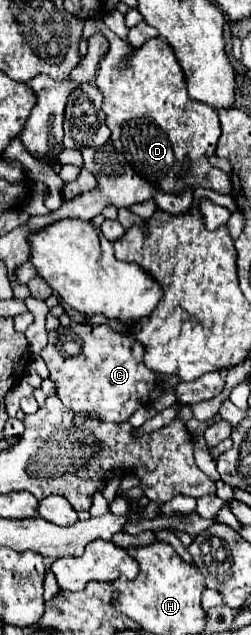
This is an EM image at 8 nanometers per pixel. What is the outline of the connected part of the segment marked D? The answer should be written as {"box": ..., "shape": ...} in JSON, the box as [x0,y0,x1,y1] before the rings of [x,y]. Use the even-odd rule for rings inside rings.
{"box":[81,19,231,193],"shape":[[[87,19],[84,23],[83,34],[81,35],[81,59],[87,53],[87,43],[96,33],[101,33],[109,41],[109,51],[97,69],[97,87],[103,93],[103,113],[107,115],[105,123],[111,129],[111,143],[121,153],[129,165],[149,183],[159,187],[163,193],[183,193],[187,187],[205,187],[215,193],[231,193],[231,179],[227,173],[215,169],[209,165],[209,157],[215,153],[217,139],[221,135],[221,125],[219,125],[219,115],[217,111],[207,105],[199,103],[189,97],[185,77],[181,71],[181,65],[177,63],[177,57],[173,55],[171,45],[163,39],[149,39],[141,49],[135,51],[131,61],[123,63],[123,55],[129,51],[129,45],[111,30],[105,27],[103,20]]]}

